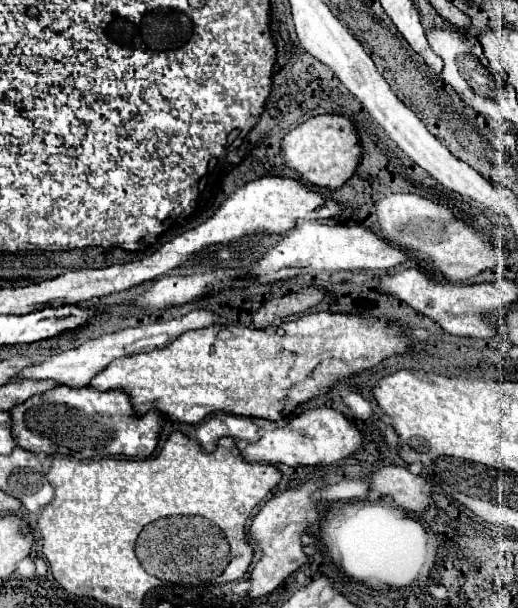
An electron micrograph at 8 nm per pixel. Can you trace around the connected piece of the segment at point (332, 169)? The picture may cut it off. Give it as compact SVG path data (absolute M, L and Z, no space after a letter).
M322 114L306 120L282 140L282 154L290 168L318 188L340 188L362 160L362 142L352 120L338 114Z

